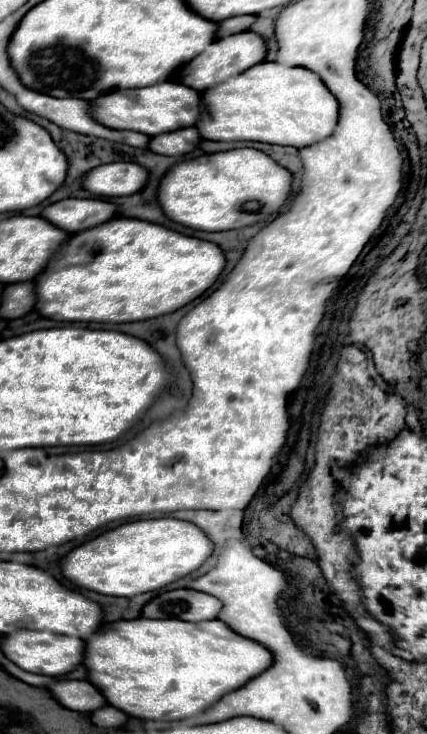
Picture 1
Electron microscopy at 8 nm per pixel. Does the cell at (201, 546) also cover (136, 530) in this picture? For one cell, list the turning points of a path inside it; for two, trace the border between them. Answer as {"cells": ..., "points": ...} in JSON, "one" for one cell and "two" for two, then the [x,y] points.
{"cells":"one","points":[[146,545],[143,530]]}

